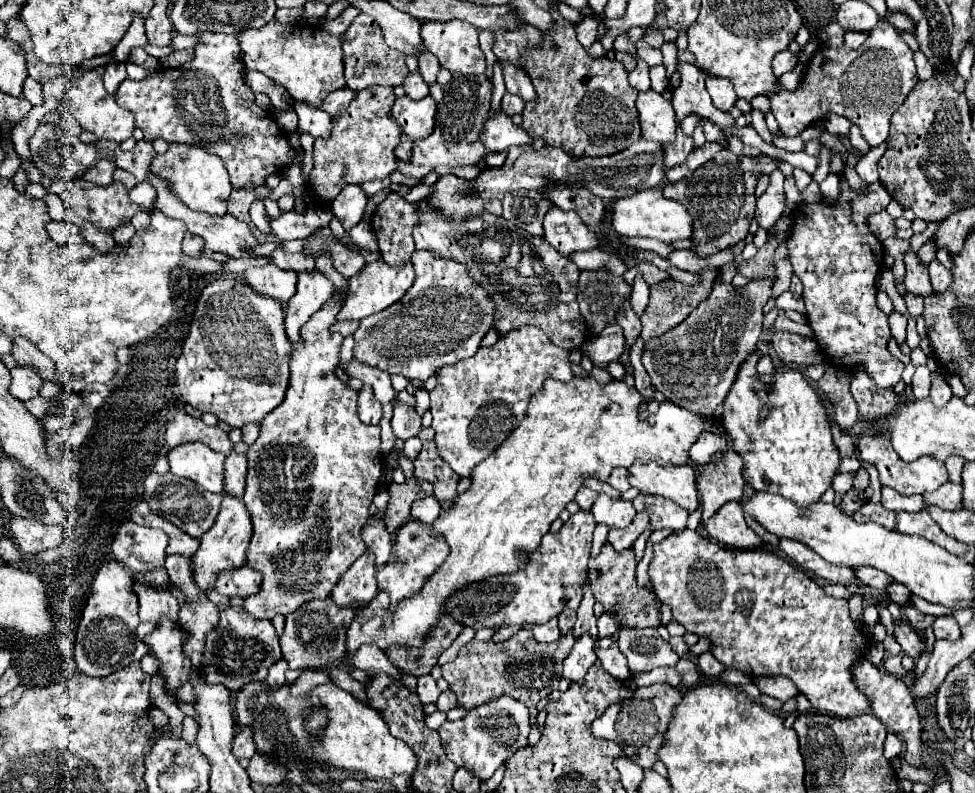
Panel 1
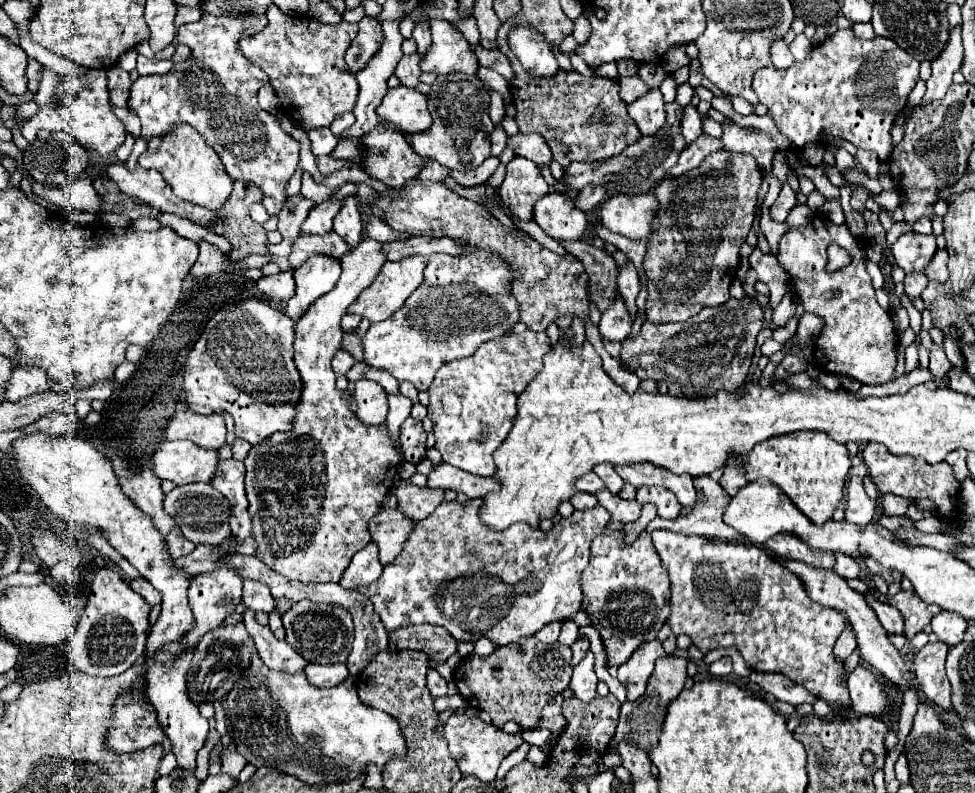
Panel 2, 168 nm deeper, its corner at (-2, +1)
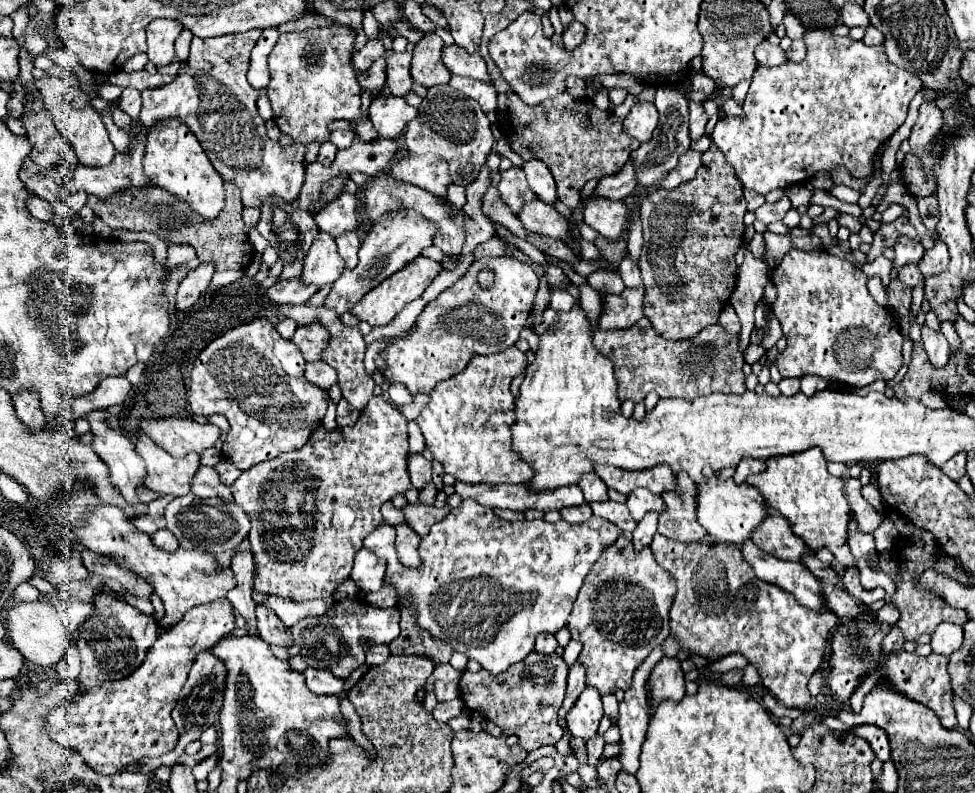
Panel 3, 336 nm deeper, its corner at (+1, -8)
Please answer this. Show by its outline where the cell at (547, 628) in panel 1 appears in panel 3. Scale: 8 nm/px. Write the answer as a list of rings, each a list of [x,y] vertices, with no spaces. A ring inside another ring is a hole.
[[[543,632],[543,634],[537,636],[537,642],[535,642],[535,650],[537,652],[541,652],[541,654],[553,654],[555,648],[557,648],[557,640],[555,640],[553,634]]]

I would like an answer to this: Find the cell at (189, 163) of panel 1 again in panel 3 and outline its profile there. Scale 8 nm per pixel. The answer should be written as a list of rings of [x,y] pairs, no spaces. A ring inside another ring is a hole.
[[[179,118],[157,122],[157,126],[151,126],[147,130],[143,166],[145,174],[151,178],[155,186],[161,186],[163,190],[179,196],[191,206],[191,210],[195,210],[203,218],[215,218],[223,210],[225,204],[223,178],[211,166],[195,134],[183,122],[179,122]]]

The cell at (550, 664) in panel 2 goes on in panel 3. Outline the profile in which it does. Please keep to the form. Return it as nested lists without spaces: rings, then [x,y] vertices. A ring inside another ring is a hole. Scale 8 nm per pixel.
[[[533,652],[499,676],[493,676],[487,670],[467,670],[461,678],[461,698],[469,710],[481,712],[487,720],[495,722],[503,730],[503,736],[519,736],[519,746],[533,752],[541,746],[557,744],[563,736],[563,730],[557,724],[557,710],[565,696],[567,672],[569,668],[561,656]]]

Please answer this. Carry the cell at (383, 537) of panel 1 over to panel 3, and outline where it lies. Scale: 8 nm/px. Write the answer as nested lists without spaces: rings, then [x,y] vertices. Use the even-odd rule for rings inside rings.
[[[407,524],[397,526],[395,548],[397,548],[399,562],[403,566],[407,566],[407,568],[421,566],[421,558],[419,558],[419,552],[417,552],[419,542],[421,542],[421,536],[415,534],[415,530],[411,530],[411,526],[407,526]]]

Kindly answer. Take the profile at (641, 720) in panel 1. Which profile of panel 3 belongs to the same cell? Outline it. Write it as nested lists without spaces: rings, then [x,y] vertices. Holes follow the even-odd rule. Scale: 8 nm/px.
[[[661,658],[649,678],[655,706],[663,700],[681,700],[685,696],[685,672],[677,658]]]

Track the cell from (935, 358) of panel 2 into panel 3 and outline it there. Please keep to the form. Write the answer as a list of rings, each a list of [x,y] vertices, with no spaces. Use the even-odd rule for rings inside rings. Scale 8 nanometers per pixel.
[[[923,326],[921,340],[923,340],[923,344],[925,344],[925,350],[927,350],[927,354],[929,354],[931,364],[933,364],[935,368],[937,368],[937,366],[945,366],[947,360],[949,360],[949,354],[951,354],[949,342],[945,340],[945,336],[943,336],[941,332],[931,330],[929,326]]]

